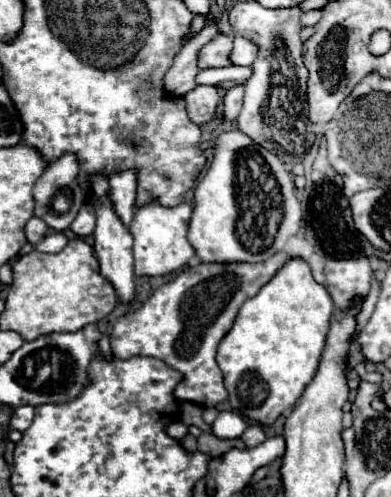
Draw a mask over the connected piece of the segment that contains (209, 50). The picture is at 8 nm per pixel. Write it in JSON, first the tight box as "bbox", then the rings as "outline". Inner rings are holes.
{"bbox":[199,34,233,68],"outline":[[[217,34],[209,44],[205,44],[199,52],[199,68],[223,68],[231,66],[229,54],[233,50],[233,38],[225,34]]]}

